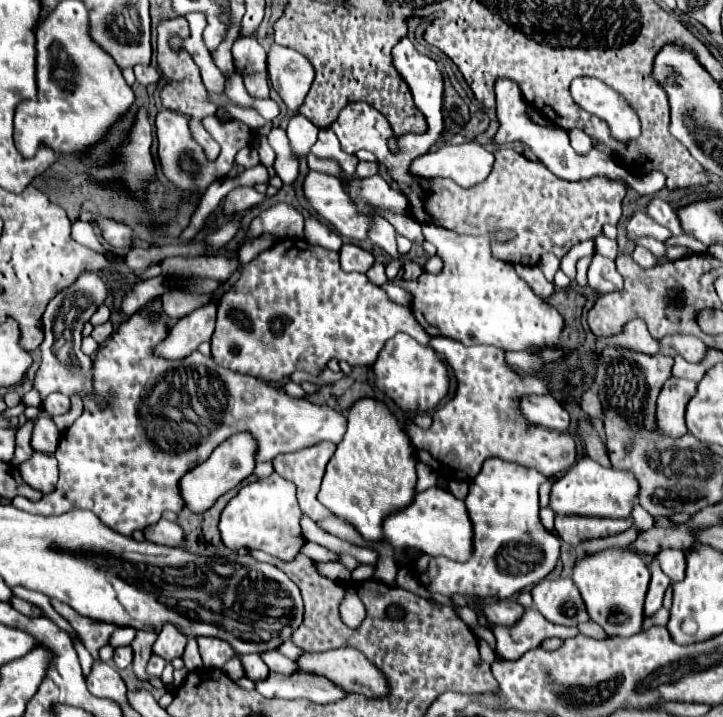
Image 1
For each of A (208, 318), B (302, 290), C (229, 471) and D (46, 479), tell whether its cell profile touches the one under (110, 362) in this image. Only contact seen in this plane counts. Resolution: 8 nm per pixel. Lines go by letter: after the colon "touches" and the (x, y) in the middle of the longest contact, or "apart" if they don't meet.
A: touches (170, 357)
B: touches (243, 373)
C: touches (209, 457)
D: touches (58, 474)

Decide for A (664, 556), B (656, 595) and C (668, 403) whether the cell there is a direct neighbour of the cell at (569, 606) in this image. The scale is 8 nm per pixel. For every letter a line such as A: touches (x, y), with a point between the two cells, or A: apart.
A: apart
B: apart
C: apart

